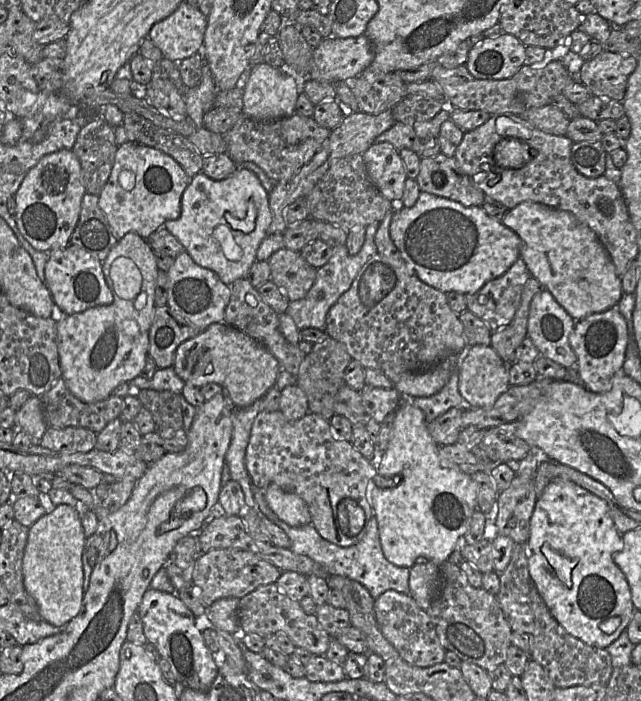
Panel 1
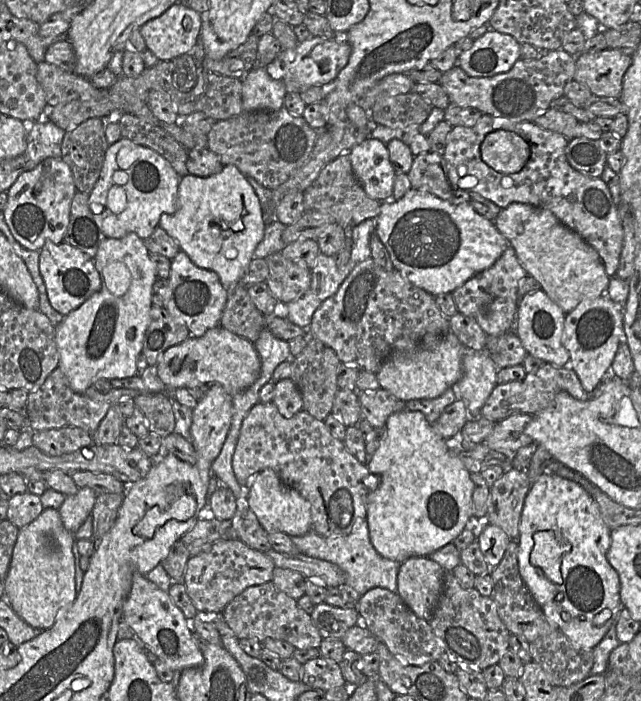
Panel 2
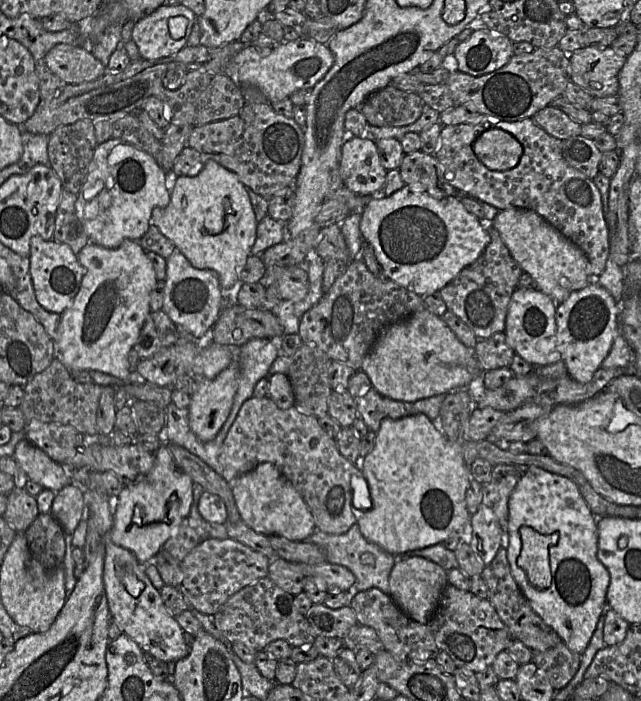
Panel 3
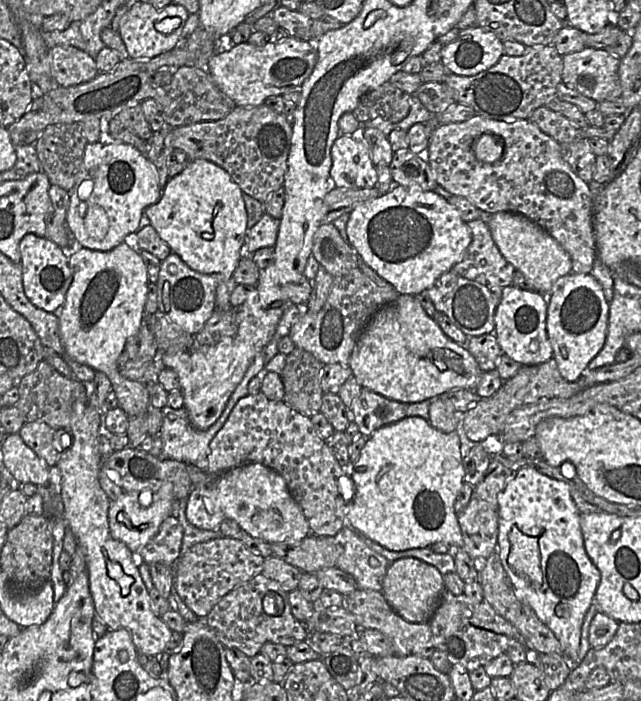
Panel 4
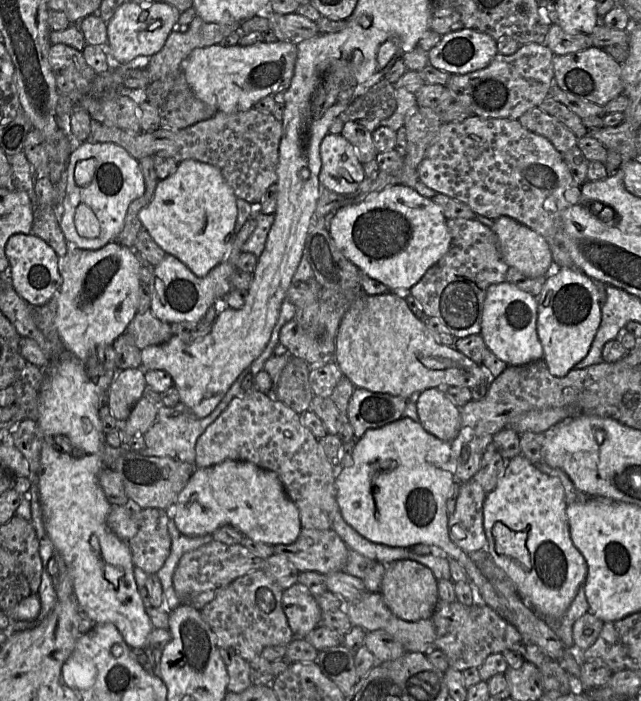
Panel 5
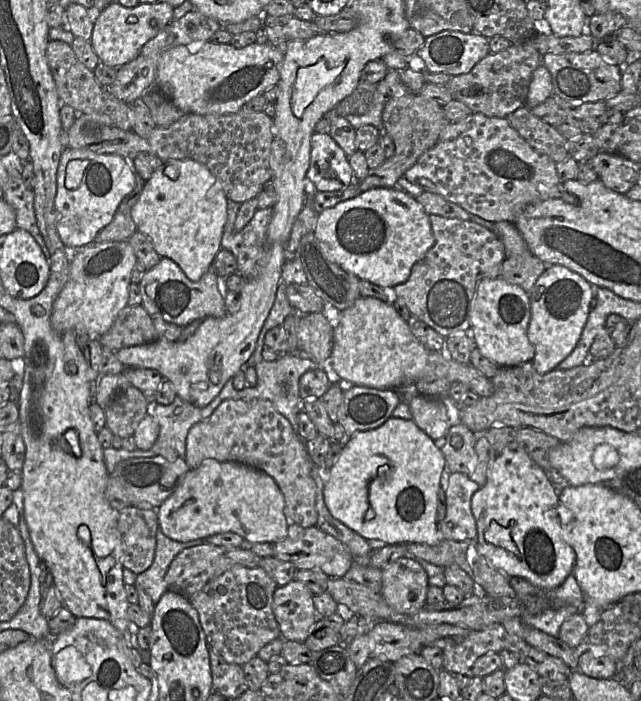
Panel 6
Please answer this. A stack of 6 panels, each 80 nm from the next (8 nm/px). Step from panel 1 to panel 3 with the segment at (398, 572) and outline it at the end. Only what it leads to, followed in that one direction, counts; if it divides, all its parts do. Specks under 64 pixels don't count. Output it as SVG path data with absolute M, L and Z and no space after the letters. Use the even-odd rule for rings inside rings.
M355 524L347 532L337 535L315 530L305 541L321 547L327 562L344 566L352 572L355 577L353 591L359 592L370 588L378 588L382 592L388 593L389 575L396 563L396 557L365 539L358 525Z

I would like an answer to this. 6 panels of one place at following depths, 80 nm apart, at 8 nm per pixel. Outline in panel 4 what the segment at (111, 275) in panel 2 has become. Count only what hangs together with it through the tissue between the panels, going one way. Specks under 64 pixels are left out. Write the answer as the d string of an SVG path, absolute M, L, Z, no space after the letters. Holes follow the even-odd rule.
M122 242L110 251L96 251L82 247L68 257L73 272L73 280L67 291L65 302L60 308L59 315L64 351L68 357L78 363L105 373L112 383L114 404L122 409L129 418L145 415L150 405L147 383L124 377L118 367L118 358L124 351L127 339L138 331L146 316L145 303L149 292L149 280L147 268L140 252Z

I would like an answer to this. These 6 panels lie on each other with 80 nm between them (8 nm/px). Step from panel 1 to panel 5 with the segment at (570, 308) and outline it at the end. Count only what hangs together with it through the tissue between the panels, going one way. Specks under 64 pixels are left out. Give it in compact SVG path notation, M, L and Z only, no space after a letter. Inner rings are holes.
M506 216L493 220L491 230L509 267L528 277L547 277L553 259L551 248L541 235Z

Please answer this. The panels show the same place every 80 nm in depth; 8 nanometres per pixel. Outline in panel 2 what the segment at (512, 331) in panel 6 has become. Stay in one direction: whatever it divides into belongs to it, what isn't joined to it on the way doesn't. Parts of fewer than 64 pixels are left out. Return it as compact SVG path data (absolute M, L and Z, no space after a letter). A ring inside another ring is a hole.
M535 290L519 299L513 332L528 355L552 366L570 368L569 353L561 343L565 315L566 313L543 290Z

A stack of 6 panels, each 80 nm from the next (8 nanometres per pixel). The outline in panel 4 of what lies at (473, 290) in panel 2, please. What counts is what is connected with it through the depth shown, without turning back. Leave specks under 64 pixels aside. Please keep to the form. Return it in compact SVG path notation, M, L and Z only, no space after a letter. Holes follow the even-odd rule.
M479 219L467 222L467 225L471 231L472 240L462 260L442 274L433 286L423 293L432 301L435 309L445 314L466 336L476 337L494 332L496 308L504 288L512 285L513 274L516 270L500 253L487 223Z

